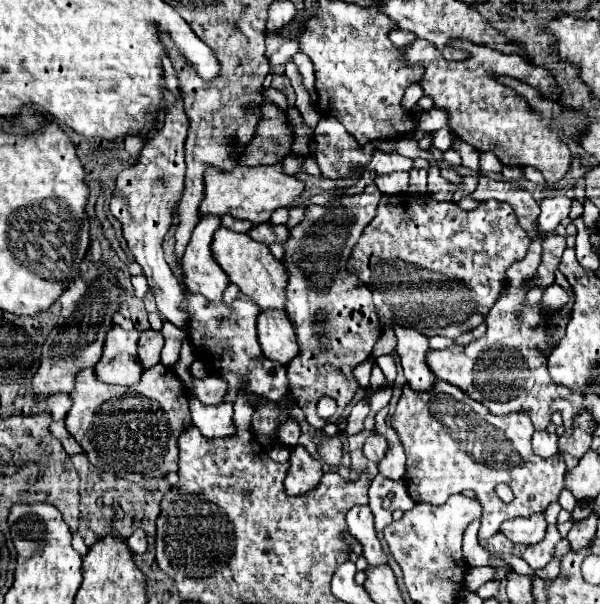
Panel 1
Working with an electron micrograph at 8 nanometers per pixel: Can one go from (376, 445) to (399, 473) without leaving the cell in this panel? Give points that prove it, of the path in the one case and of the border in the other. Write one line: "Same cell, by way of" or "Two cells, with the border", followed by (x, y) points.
Two cells, with the border (377, 463), (379, 463), (384, 458), (385, 453), (389, 448), (387, 439), (378, 432)

